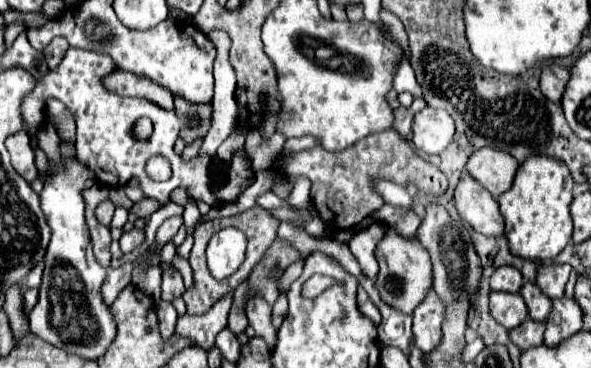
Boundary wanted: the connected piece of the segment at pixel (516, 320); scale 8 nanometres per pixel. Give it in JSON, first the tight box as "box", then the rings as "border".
{"box":[489,292,529,330],"border":[[[491,292],[489,310],[491,316],[507,330],[517,328],[529,316],[527,304],[521,298],[521,294],[509,294],[509,292]]]}

